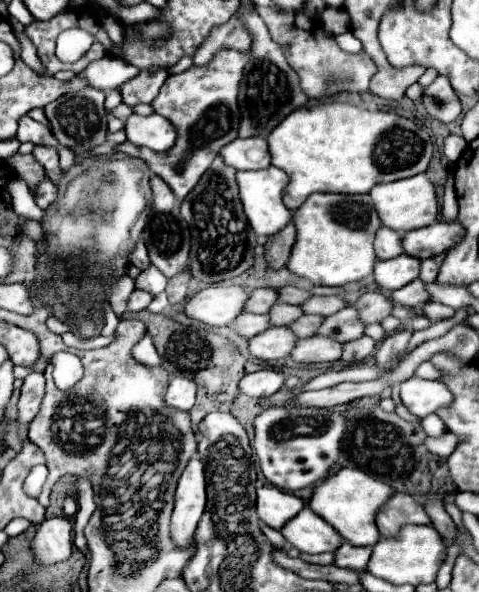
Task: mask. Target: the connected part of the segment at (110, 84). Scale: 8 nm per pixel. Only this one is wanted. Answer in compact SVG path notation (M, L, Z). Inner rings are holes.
M104 56L100 60L90 62L80 76L88 82L88 86L98 90L114 90L120 88L126 80L134 78L140 70L134 68L130 62L116 58L116 56Z

